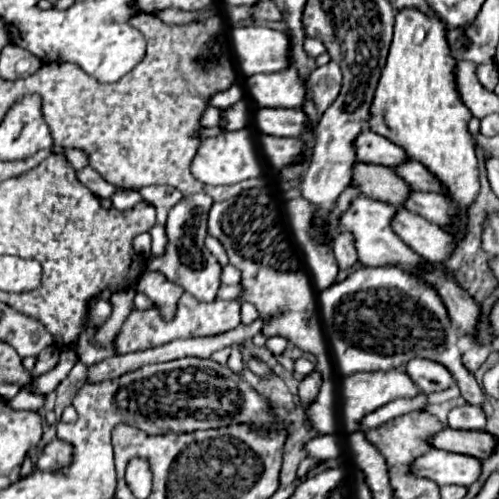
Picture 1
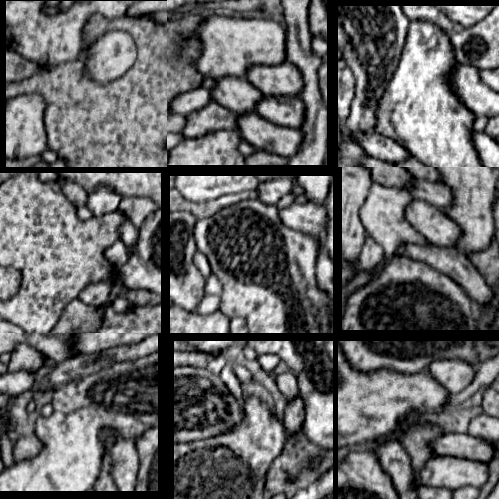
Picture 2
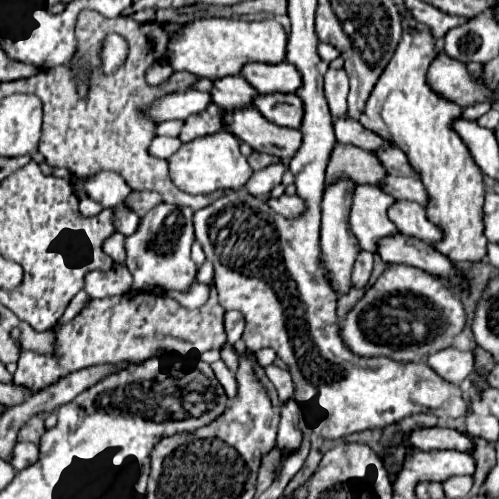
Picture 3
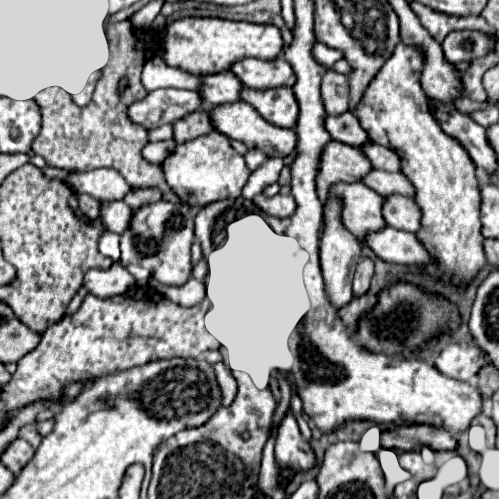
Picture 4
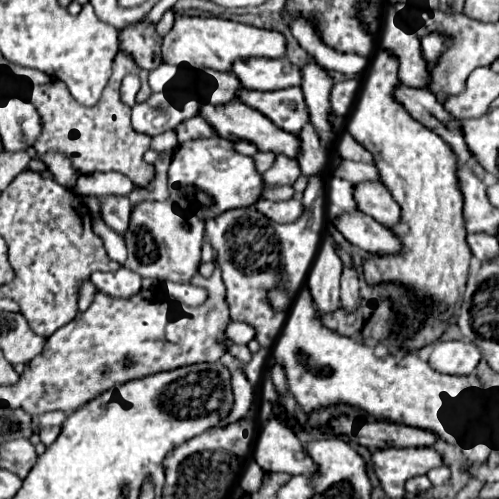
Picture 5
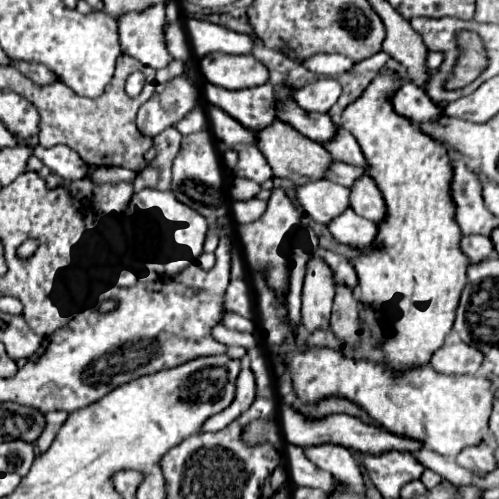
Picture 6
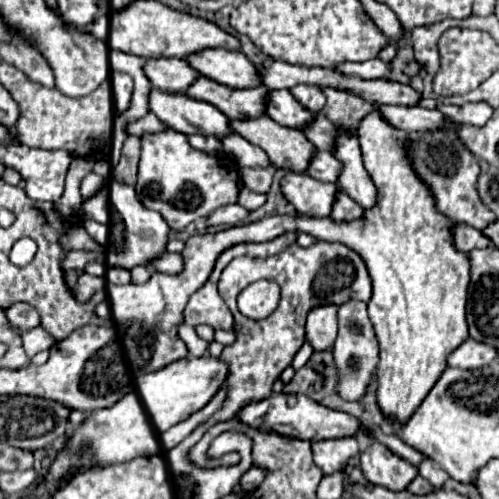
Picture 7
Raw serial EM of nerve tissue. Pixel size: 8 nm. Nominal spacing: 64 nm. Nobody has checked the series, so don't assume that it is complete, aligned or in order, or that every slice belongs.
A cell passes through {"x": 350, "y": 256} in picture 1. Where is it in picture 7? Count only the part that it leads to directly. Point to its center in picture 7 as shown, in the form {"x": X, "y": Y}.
{"x": 356, "y": 352}

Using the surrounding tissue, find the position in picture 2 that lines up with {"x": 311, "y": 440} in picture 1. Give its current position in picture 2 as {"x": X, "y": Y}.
{"x": 293, "y": 455}

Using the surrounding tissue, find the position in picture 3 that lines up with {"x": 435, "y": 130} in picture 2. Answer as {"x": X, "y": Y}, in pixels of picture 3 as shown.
{"x": 430, "y": 125}

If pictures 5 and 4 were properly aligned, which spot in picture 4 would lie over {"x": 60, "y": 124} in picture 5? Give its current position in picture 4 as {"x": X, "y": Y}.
{"x": 53, "y": 122}

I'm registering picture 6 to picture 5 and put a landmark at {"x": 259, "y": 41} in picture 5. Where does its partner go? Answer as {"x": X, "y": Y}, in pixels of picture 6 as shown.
{"x": 234, "y": 41}

